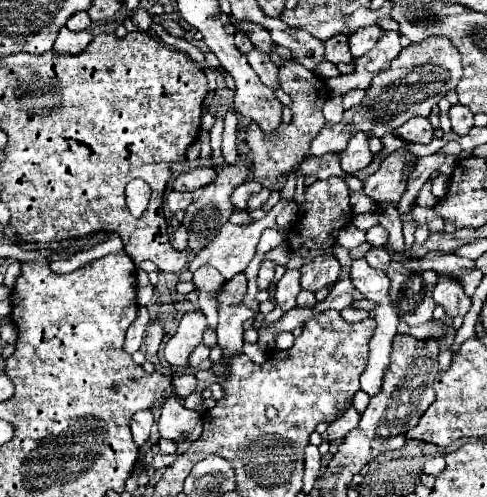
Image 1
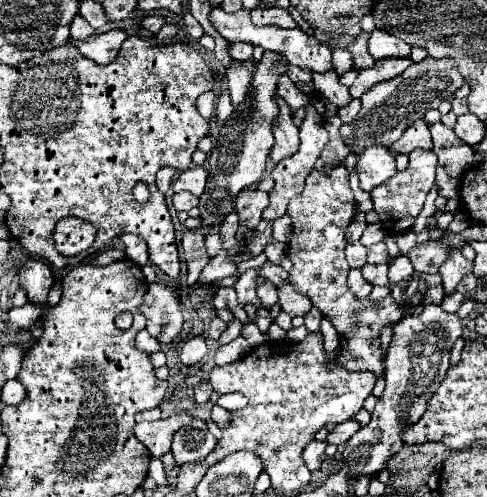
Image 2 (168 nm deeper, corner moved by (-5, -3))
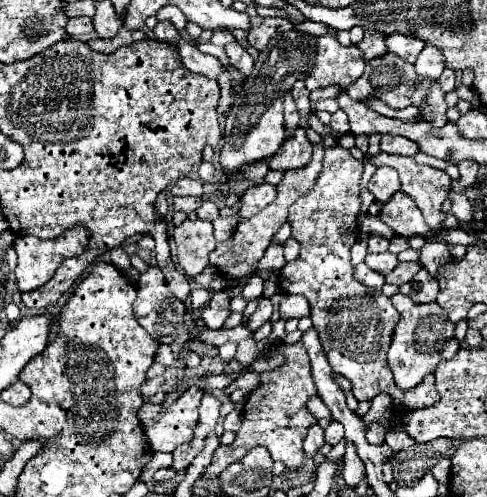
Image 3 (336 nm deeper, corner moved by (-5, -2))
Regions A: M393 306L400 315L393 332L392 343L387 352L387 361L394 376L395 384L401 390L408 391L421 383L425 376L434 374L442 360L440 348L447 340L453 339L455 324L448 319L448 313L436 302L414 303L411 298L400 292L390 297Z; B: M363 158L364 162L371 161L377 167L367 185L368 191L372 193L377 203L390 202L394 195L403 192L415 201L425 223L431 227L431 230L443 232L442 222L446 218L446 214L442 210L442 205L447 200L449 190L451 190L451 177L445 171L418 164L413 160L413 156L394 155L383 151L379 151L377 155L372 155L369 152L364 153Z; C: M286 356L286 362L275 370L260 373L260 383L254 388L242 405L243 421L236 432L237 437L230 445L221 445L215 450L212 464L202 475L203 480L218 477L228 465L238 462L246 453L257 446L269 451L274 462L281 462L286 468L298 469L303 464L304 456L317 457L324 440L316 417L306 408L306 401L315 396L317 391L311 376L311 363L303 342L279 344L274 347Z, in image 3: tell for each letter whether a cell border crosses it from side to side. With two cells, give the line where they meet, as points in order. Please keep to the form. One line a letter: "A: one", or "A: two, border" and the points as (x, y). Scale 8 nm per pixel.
A: one
B: two, border (377, 168), (383, 165), (394, 168), (399, 176), (402, 191)
C: two, border (316, 422), (308, 428), (302, 440), (301, 449), (304, 455)

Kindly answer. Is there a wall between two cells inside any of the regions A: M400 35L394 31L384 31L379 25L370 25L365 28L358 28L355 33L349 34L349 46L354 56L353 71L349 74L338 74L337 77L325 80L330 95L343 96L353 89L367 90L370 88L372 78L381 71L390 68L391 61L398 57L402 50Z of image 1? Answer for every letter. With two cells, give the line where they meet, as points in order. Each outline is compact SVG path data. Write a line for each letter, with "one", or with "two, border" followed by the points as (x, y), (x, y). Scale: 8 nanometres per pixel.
A: two, border (384, 31), (369, 50), (355, 58)

